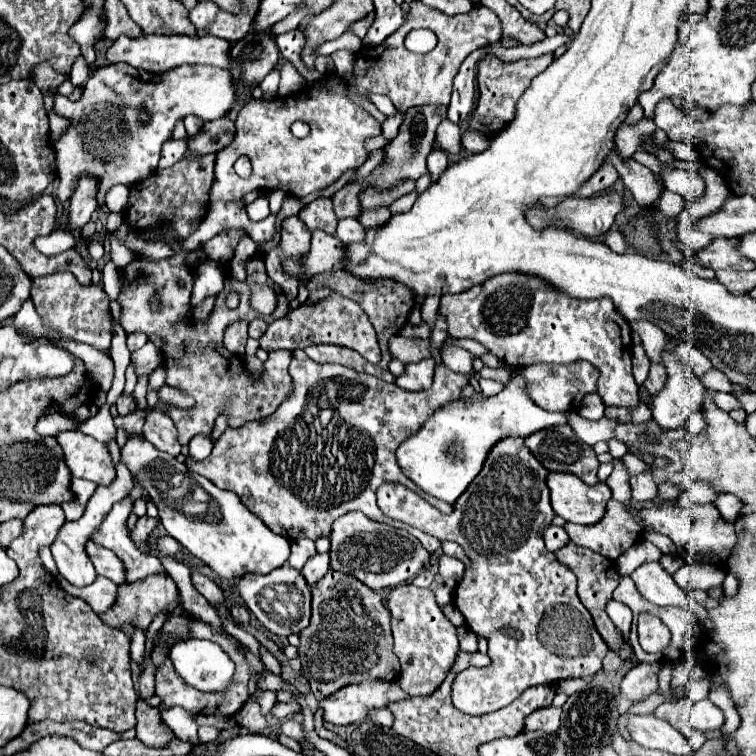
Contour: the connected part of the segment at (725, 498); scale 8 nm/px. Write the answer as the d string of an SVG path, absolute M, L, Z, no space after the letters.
M722 494L714 506L718 508L720 516L726 520L726 522L736 522L740 516L742 516L742 508L744 504L740 504L740 500L734 496L734 494Z

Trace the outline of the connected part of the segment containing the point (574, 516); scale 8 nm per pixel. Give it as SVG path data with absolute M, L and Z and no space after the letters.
M548 474L548 488L552 508L566 522L596 524L606 514L606 502L612 492L606 482L588 486L576 474Z

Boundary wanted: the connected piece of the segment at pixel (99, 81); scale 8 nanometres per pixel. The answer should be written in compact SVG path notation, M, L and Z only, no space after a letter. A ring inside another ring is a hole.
M110 64L104 68L98 68L82 88L80 100L70 100L68 96L56 94L54 98L54 112L70 120L70 126L64 130L60 140L56 142L56 172L60 178L58 186L58 198L70 200L72 190L76 190L76 178L80 174L96 174L100 178L100 190L98 190L98 206L106 204L106 194L114 184L128 184L140 182L140 178L148 178L152 170L156 170L160 160L160 148L166 140L172 138L174 126L178 120L182 120L188 114L194 114L202 118L204 122L222 118L234 102L234 86L232 76L224 68L214 66L178 66L160 74L152 74L146 70L136 70L128 64ZM140 110L146 110L148 124L140 122Z

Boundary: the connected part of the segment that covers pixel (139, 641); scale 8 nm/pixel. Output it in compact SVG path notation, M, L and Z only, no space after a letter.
M136 628L136 634L132 638L132 646L130 646L130 654L132 654L132 662L140 664L144 658L144 640L146 640L146 632Z

